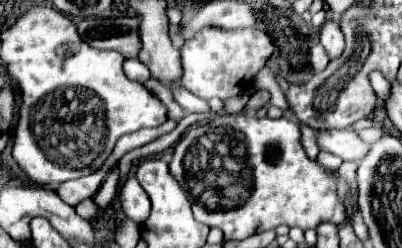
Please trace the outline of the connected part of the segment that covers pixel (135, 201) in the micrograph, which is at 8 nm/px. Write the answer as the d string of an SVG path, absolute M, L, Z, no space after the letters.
M130 176L122 188L120 188L120 194L118 194L118 200L120 200L120 206L122 206L122 212L132 218L134 222L142 224L148 216L150 216L150 198L148 194L142 190L140 182Z

